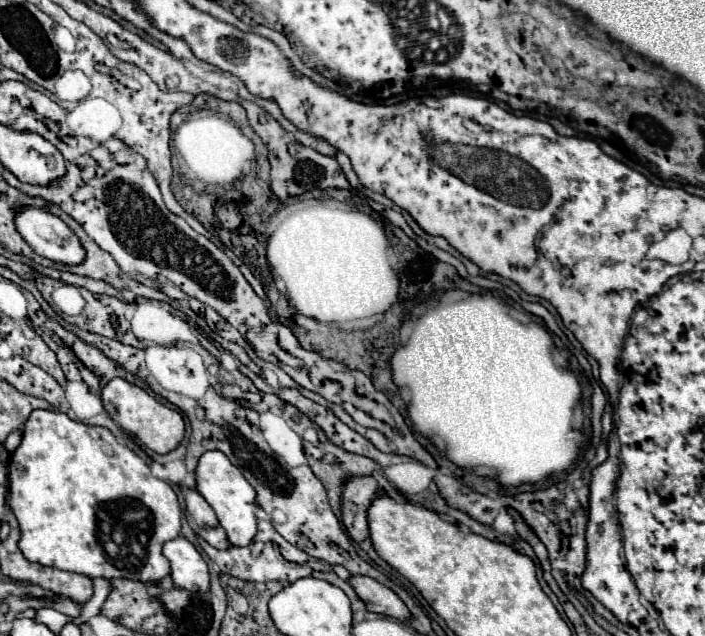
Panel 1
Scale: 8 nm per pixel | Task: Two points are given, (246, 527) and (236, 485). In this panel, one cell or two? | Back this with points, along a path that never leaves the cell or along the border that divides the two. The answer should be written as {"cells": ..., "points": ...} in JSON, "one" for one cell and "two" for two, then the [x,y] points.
{"cells":"one","points":[[242,508]]}

